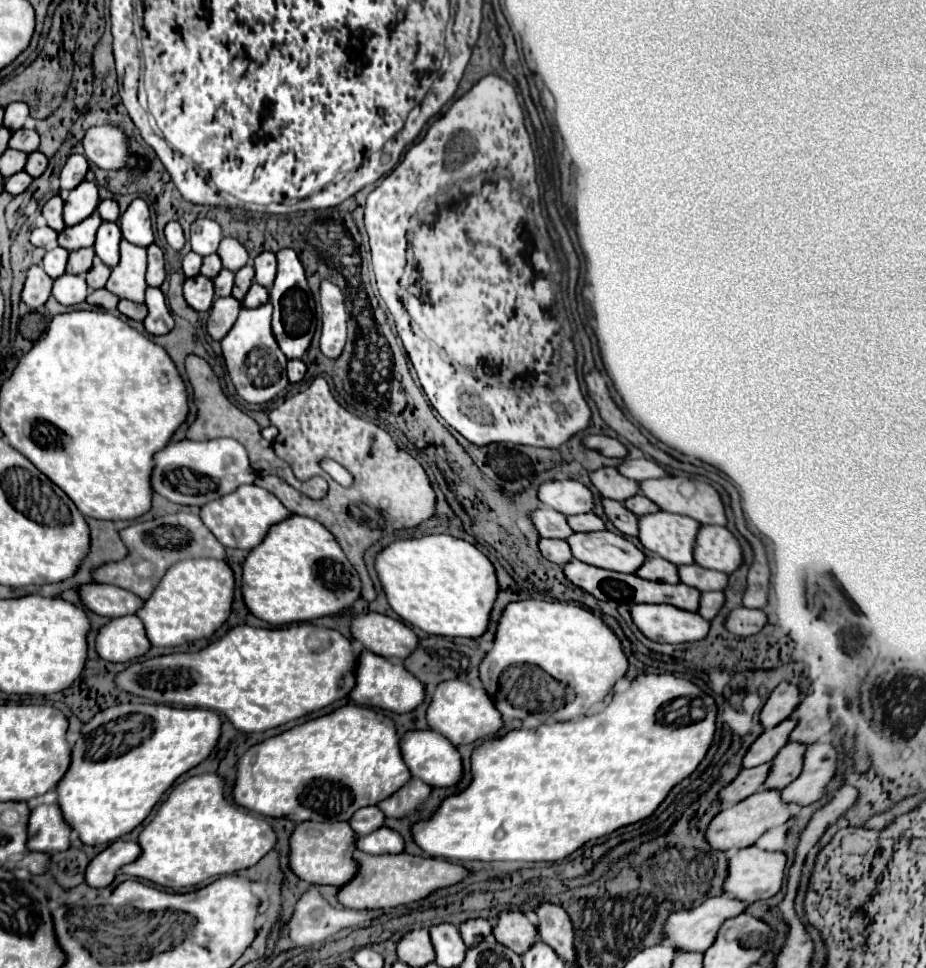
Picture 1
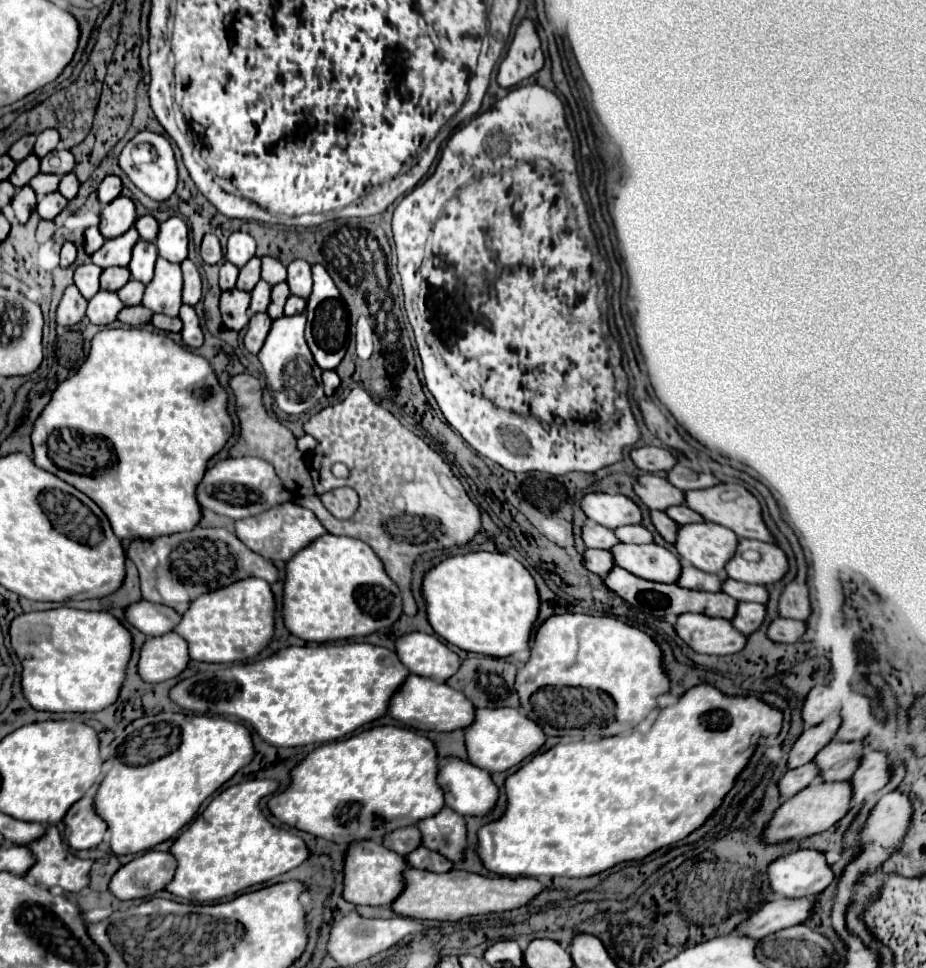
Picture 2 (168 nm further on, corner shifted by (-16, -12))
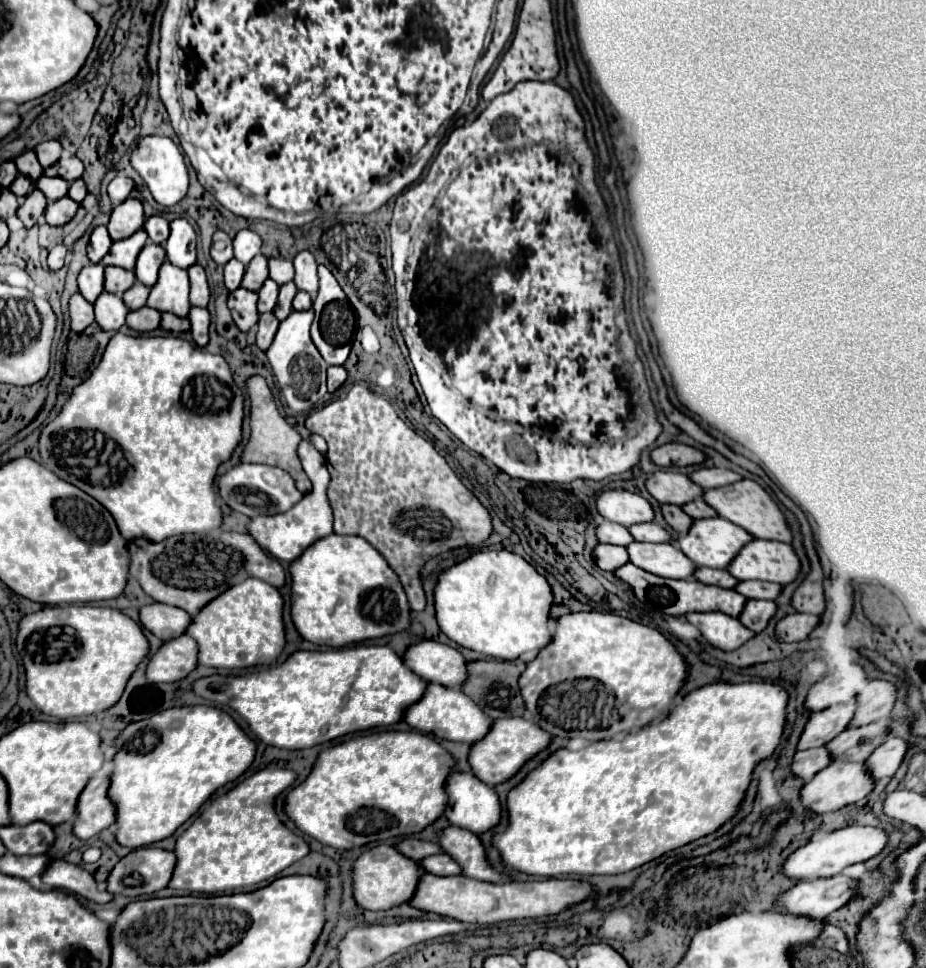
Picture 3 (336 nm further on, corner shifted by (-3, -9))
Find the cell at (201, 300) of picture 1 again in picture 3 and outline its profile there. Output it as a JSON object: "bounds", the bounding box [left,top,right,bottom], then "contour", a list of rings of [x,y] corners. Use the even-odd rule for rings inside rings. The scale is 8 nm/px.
{"bounds":[227,288,259,332],"contour":[[[245,288],[231,292],[231,296],[227,300],[231,314],[233,314],[233,320],[243,332],[251,330],[259,322],[257,300],[259,300],[257,292],[251,292],[251,290],[245,290]]]}

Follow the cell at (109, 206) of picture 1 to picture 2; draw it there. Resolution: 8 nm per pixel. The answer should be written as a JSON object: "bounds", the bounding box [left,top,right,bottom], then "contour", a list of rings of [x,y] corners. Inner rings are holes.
{"bounds":[134,215,158,241],"contour":[[[150,215],[138,217],[136,223],[134,223],[134,229],[138,231],[140,239],[144,239],[144,241],[154,241],[156,239],[156,227],[158,227],[158,221]]]}

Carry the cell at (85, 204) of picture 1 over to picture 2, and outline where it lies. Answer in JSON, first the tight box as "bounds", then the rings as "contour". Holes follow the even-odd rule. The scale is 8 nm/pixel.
{"bounds":[98,197,136,239],"contour":[[[116,197],[114,201],[102,207],[98,229],[104,239],[112,239],[128,231],[134,221],[136,221],[134,201],[128,197]]]}

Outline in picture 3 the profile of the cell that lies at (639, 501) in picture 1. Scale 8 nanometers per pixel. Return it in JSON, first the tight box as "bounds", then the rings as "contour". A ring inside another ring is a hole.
{"bounds":[683,498,717,520],"contour":[[[703,498],[685,504],[683,510],[685,510],[691,518],[695,518],[695,520],[697,520],[697,518],[711,518],[711,516],[717,516],[717,512],[715,512]]]}

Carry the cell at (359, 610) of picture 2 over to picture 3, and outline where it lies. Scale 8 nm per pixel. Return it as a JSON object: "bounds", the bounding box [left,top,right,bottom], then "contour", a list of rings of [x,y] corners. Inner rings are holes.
{"bounds":[289,534,411,648],"contour":[[[331,534],[321,538],[291,564],[289,572],[293,578],[291,616],[299,634],[309,642],[341,648],[411,626],[411,608],[399,576],[361,536]]]}

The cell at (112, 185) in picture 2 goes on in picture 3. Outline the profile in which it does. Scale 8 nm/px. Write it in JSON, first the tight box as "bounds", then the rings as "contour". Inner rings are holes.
{"bounds":[107,176,135,204],"contour":[[[117,176],[107,186],[107,192],[115,204],[123,204],[133,190],[135,190],[135,182],[129,176]]]}

